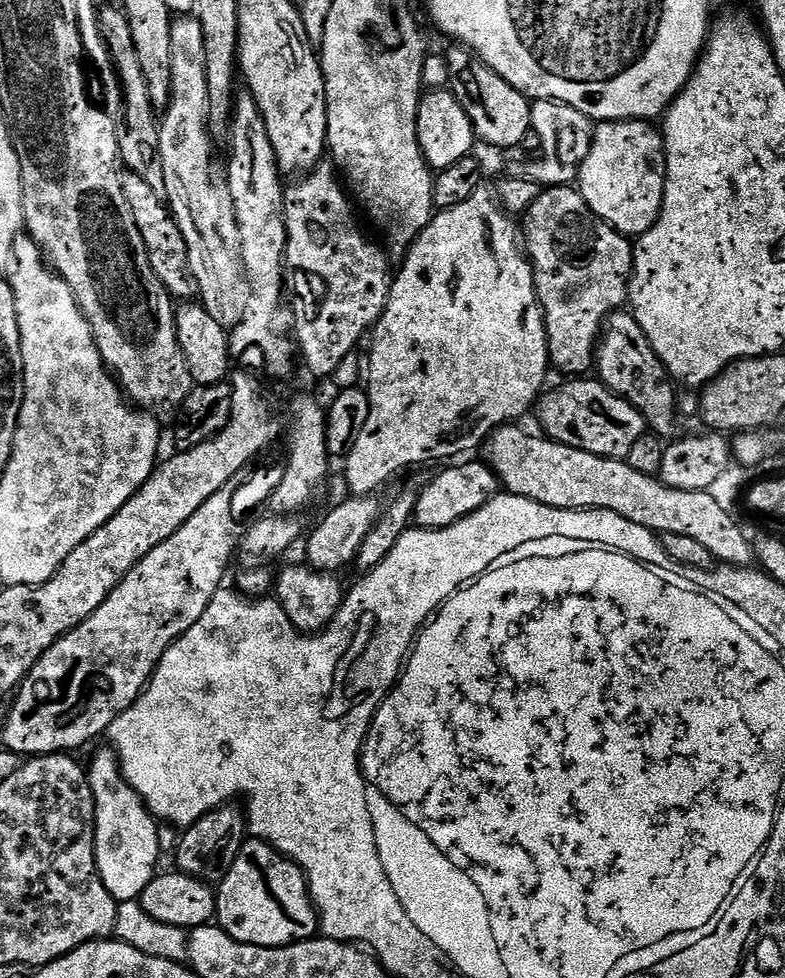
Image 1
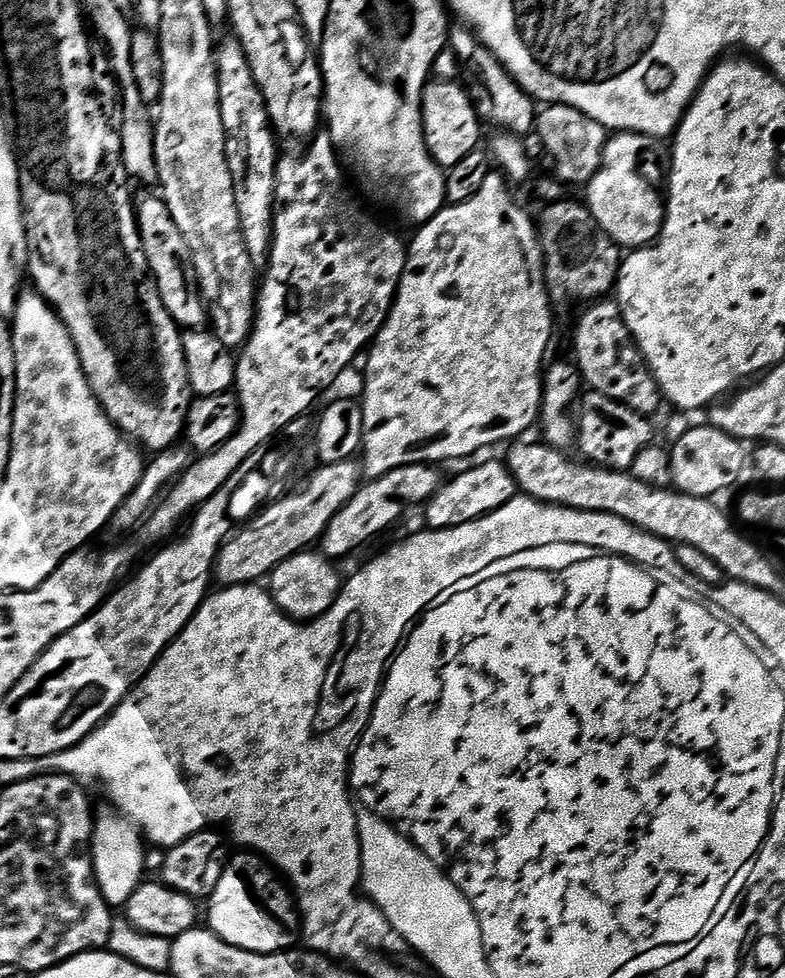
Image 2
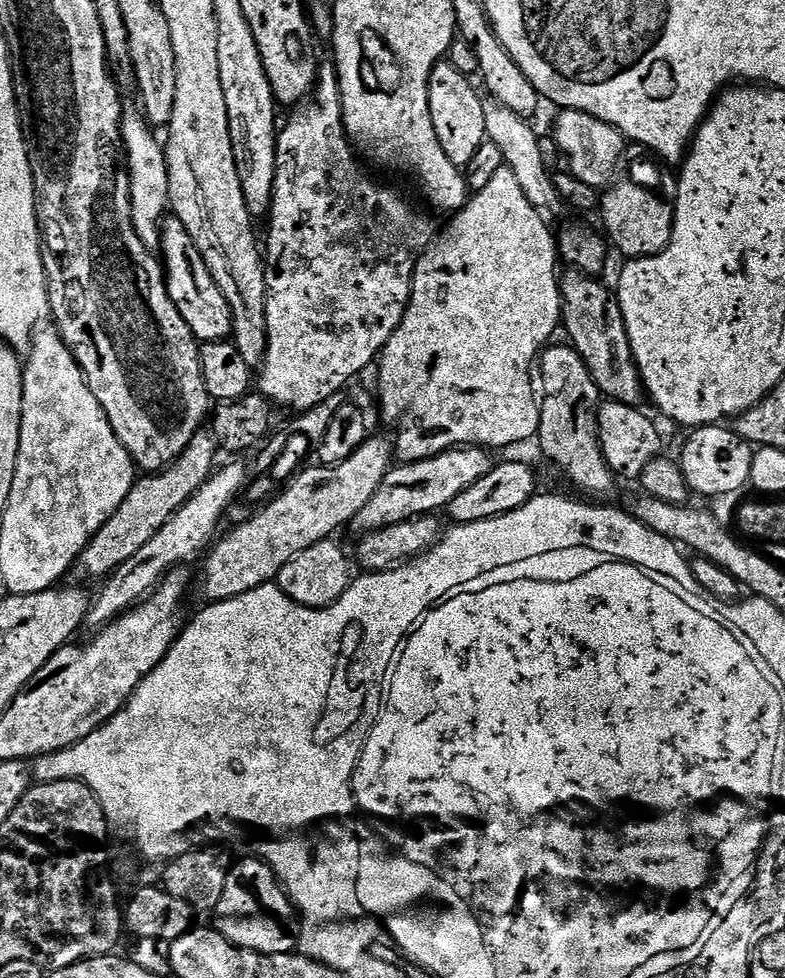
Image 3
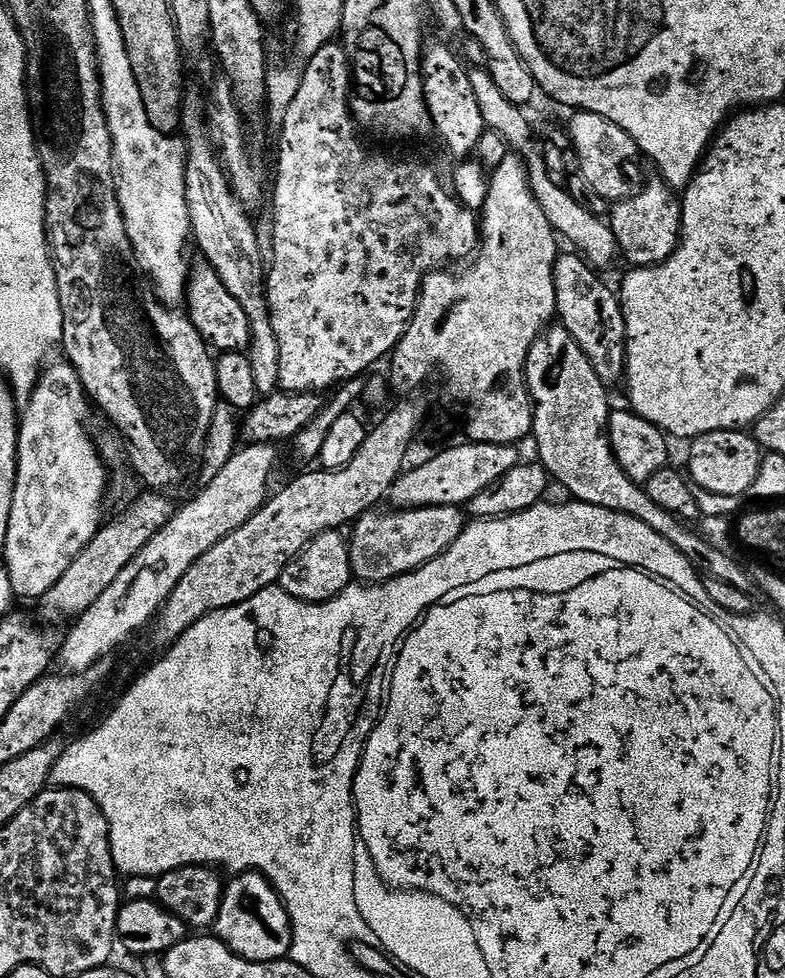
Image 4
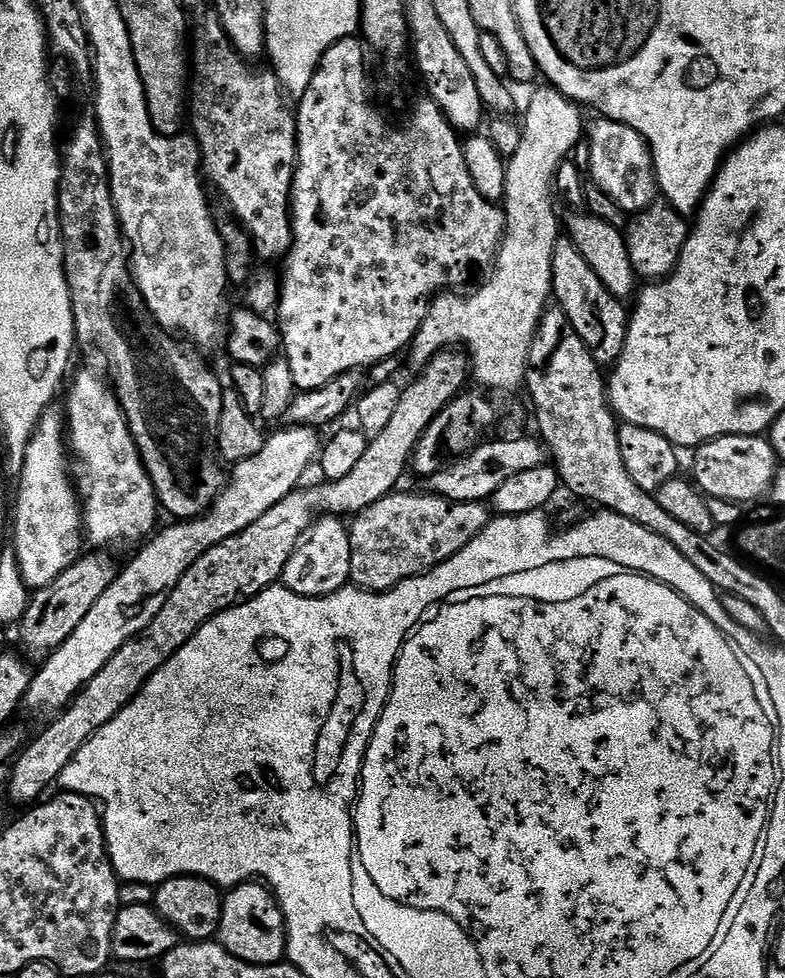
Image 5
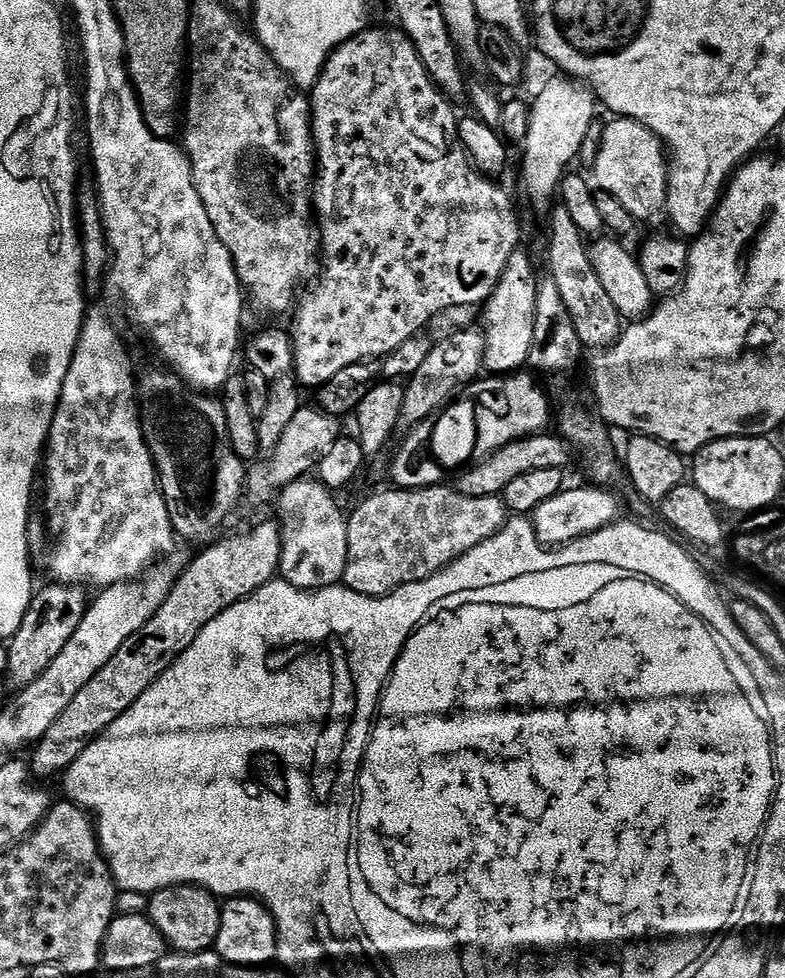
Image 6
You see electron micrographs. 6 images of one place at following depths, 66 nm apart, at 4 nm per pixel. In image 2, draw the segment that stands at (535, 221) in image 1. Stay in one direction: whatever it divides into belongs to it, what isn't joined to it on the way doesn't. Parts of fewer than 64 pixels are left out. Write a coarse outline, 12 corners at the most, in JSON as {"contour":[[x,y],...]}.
{"contour":[[570,198],[539,217],[557,305],[615,289],[620,245]]}

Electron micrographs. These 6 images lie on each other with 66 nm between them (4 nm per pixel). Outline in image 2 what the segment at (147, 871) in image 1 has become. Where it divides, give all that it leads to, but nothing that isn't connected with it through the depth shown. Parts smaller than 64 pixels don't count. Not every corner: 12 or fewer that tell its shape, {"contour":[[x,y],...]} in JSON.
{"contour":[[120,810],[95,817],[90,855],[108,904],[145,883],[145,837]]}

